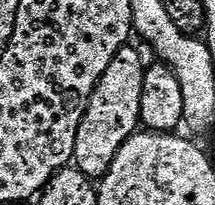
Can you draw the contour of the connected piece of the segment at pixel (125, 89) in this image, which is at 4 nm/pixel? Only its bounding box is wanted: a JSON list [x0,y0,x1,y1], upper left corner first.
[74,44,146,180]

